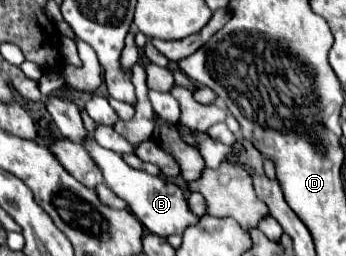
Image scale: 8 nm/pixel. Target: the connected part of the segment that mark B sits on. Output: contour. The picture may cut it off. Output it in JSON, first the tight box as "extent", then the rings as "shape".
{"extent":[84,139,198,237],"shape":[[[88,139],[88,141],[84,143],[84,149],[92,155],[92,159],[94,159],[94,161],[98,163],[98,167],[102,169],[102,175],[104,175],[106,185],[108,185],[118,197],[122,197],[122,199],[128,203],[130,211],[142,221],[142,225],[144,225],[150,233],[156,233],[156,235],[160,235],[160,237],[182,235],[186,227],[198,223],[198,217],[188,209],[186,195],[184,195],[184,191],[182,191],[178,185],[168,183],[168,181],[160,179],[158,175],[150,175],[150,173],[146,173],[146,171],[128,167],[128,165],[124,163],[122,155],[100,147],[94,139]]]}

